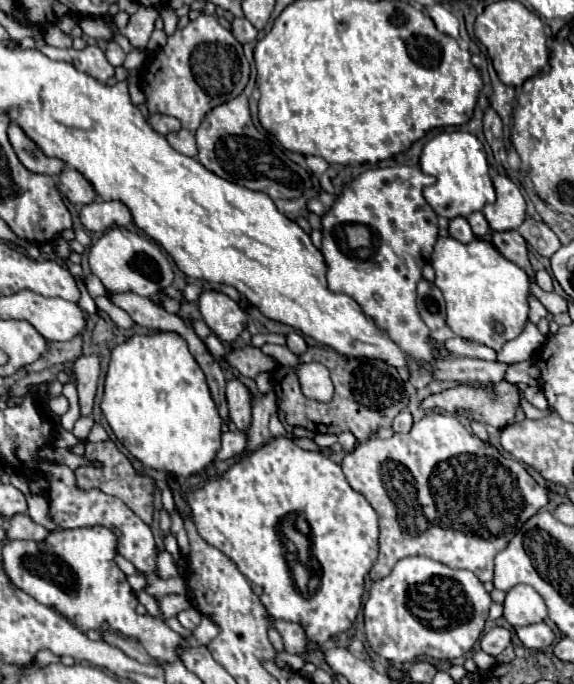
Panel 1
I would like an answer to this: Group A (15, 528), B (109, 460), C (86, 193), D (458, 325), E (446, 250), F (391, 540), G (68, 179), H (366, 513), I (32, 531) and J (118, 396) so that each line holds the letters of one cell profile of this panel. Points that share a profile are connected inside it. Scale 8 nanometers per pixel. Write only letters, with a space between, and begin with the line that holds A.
A I
B
C G
D E
F
H
J

